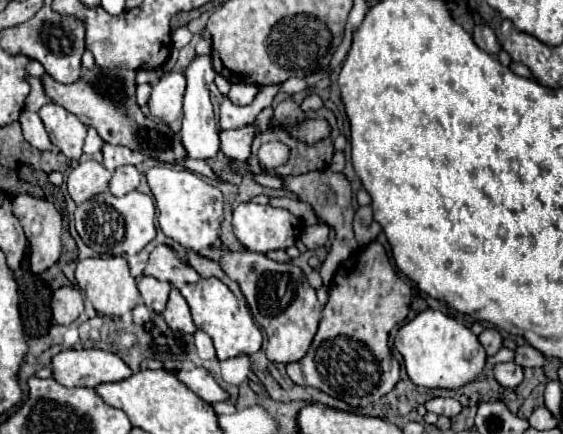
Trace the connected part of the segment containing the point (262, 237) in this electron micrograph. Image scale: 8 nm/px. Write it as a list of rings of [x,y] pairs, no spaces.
[[[246,202],[246,204],[238,204],[232,216],[232,228],[234,228],[234,236],[238,238],[238,242],[250,250],[250,252],[260,252],[266,254],[270,250],[286,250],[290,246],[296,244],[300,232],[302,232],[302,222],[290,214],[284,208],[274,208],[274,206],[260,206],[254,202]]]

